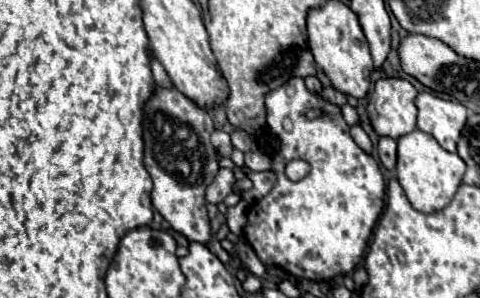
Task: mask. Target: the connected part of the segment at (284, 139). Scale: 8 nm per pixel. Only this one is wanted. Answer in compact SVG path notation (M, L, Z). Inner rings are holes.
M290 78L290 82L282 84L276 90L270 90L264 98L264 108L268 130L280 142L280 148L272 156L272 172L276 174L276 184L260 202L250 206L244 238L250 242L264 266L278 266L286 274L296 278L328 282L338 274L352 272L362 262L370 234L384 208L384 178L376 160L350 138L350 128L342 116L340 106L326 102L322 96L312 94L304 86L304 78ZM310 108L322 108L326 116L318 120L308 120L306 112ZM294 158L302 158L310 164L308 176L298 182L290 182L284 176L286 162Z

